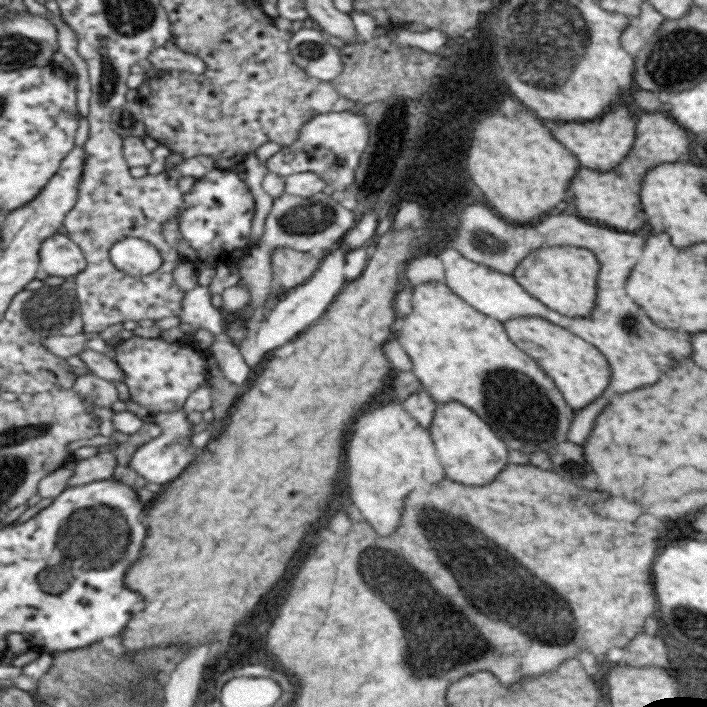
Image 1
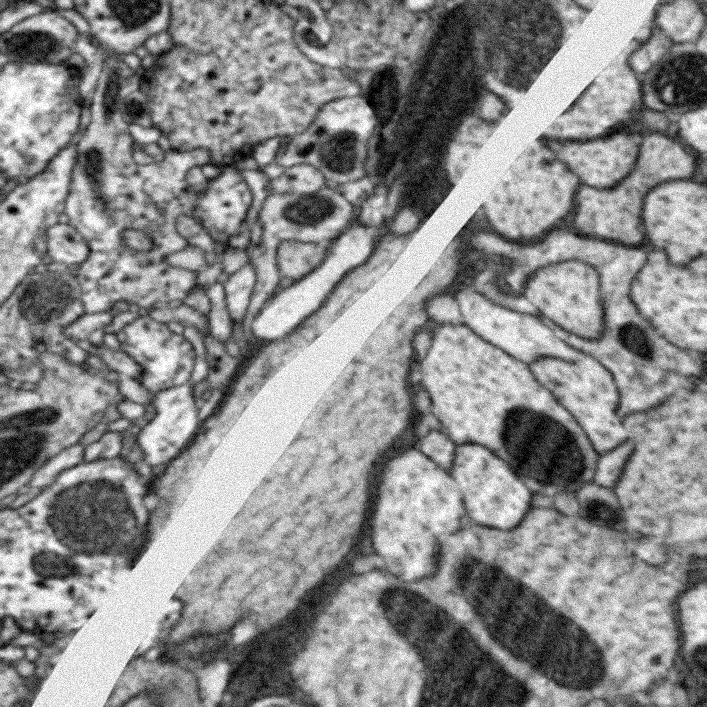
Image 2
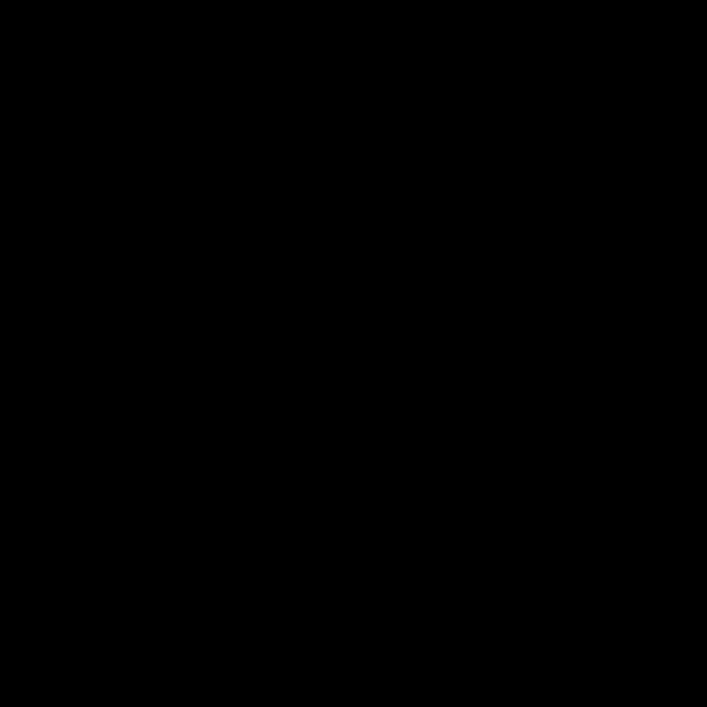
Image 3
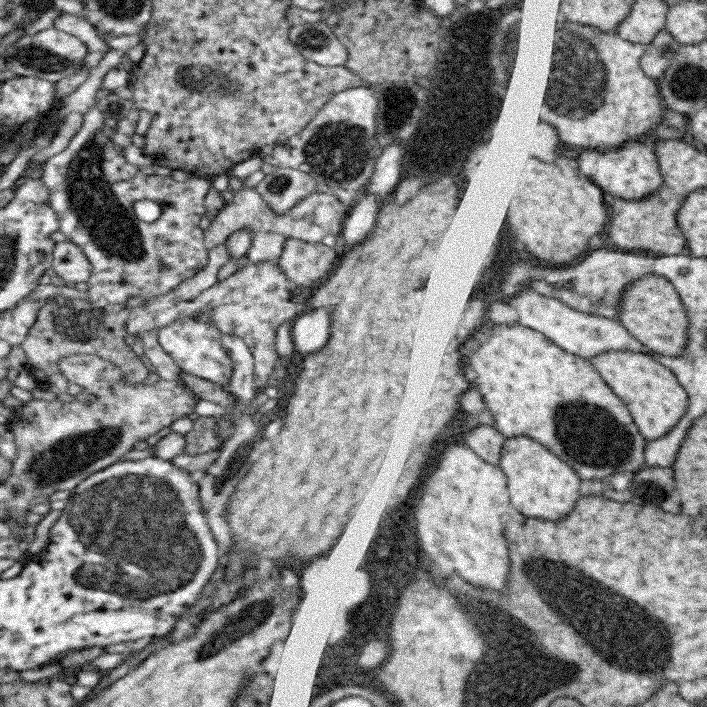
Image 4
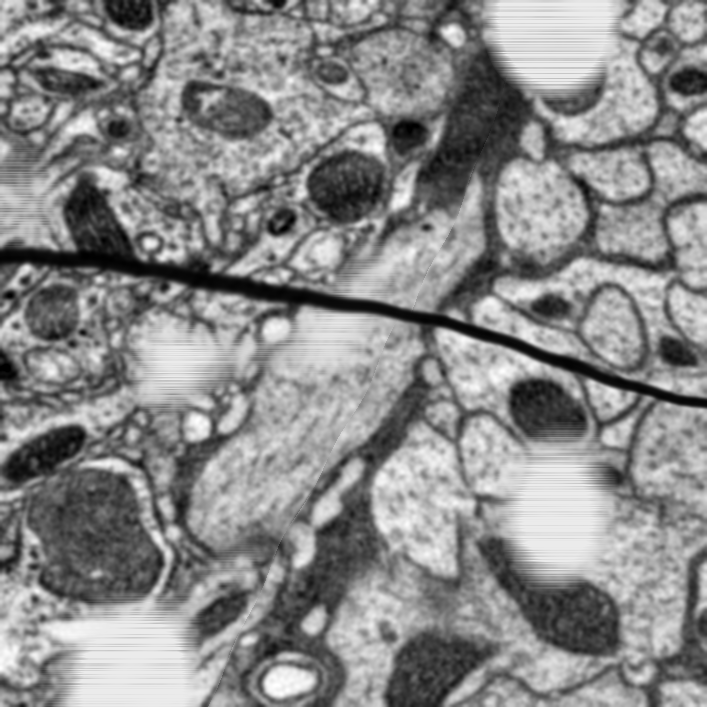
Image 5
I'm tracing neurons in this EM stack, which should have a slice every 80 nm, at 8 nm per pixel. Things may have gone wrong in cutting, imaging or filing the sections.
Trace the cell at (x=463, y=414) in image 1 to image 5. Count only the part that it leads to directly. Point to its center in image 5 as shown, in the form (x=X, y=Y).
(x=495, y=465)

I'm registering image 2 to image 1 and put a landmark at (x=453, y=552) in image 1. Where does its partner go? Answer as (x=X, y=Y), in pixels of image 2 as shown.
(x=474, y=590)

